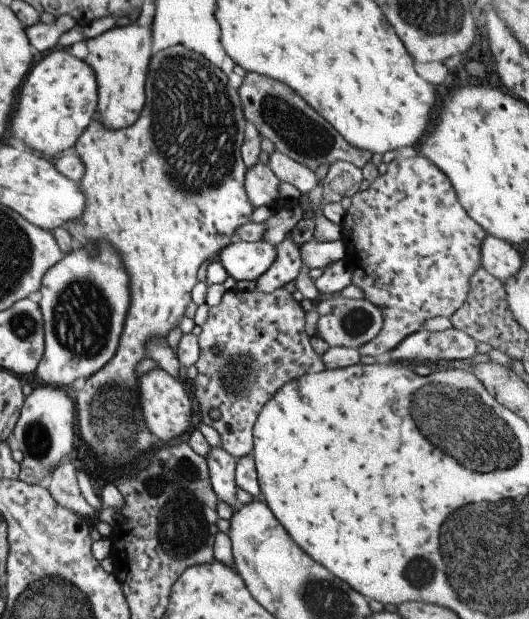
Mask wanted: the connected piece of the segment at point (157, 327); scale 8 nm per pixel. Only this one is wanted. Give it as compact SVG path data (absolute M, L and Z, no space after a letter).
M170 46L159 50L150 56L148 71L144 84L144 105L141 107L139 118L133 124L122 129L110 129L104 127L101 121L97 120L97 114L91 119L91 122L85 127L85 130L78 136L74 142L72 151L83 165L84 171L79 179L78 187L84 198L84 205L81 214L76 219L67 221L63 228L73 237L80 246L83 247L90 255L96 253L96 245L94 242L97 239L107 239L122 256L123 266L126 268L127 274L130 276L130 306L126 312L126 319L123 323L121 336L116 348L115 354L110 358L107 364L103 365L97 372L94 372L91 377L83 384L83 388L72 393L72 398L75 403L77 412L77 426L79 426L80 438L89 442L89 446L93 448L93 452L97 454L97 458L103 462L104 466L115 467L121 464L129 464L139 454L148 451L151 444L151 434L146 429L142 419L138 388L136 378L139 370L135 370L134 366L143 357L146 356L145 345L149 338L154 336L167 336L172 327L179 324L179 320L183 316L185 306L190 302L190 290L197 282L195 274L199 270L199 266L205 260L217 258L217 254L224 246L233 242L234 232L238 226L243 223L249 223L249 214L254 210L249 206L247 198L245 198L243 188L243 177L245 166L240 157L240 146L243 141L244 116L242 115L242 106L237 98L237 90L227 86L227 78L221 72L219 67L213 66L207 62L205 58L183 48L183 46Z

